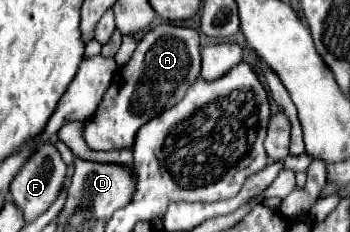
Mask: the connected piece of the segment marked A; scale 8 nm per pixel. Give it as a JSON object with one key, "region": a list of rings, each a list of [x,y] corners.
{"region":[[[160,23],[136,45],[132,59],[118,69],[96,113],[84,121],[84,141],[94,151],[132,147],[138,129],[152,117],[176,105],[200,75],[200,37],[190,27]]]}

